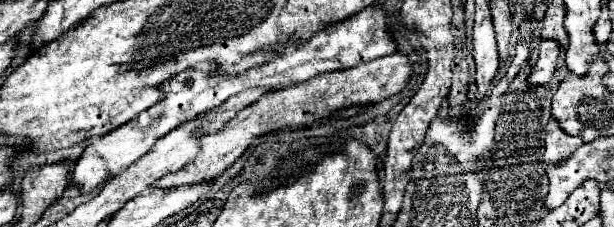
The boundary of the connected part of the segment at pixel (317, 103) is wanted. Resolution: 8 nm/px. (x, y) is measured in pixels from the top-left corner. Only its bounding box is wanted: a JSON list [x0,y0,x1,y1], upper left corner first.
[153,53,411,189]

